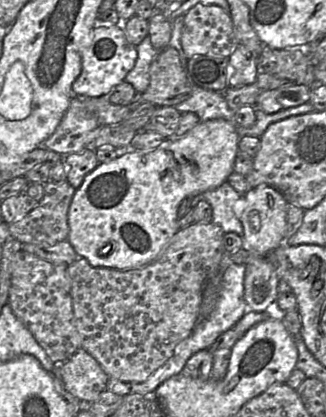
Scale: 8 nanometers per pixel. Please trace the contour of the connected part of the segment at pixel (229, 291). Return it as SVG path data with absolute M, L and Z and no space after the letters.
M232 263L223 271L217 301L213 311L206 318L198 319L191 334L177 344L173 355L145 381L123 382L108 376L106 389L121 396L132 393L154 392L165 380L181 373L187 360L194 353L203 349L209 349L219 335L232 328L243 317L246 311L249 310L247 309L247 303L244 299L245 271L245 264L235 263Z

